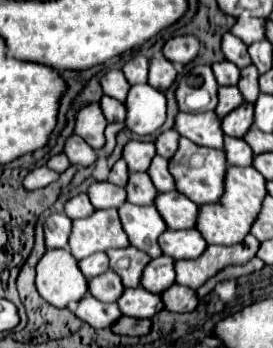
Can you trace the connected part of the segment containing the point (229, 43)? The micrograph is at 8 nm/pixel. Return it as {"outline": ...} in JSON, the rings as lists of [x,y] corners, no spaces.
{"outline":[[[224,33],[222,35],[222,53],[228,61],[232,61],[236,67],[246,67],[250,65],[250,57],[248,57],[248,51],[246,51],[246,45],[236,39],[232,33]]]}

